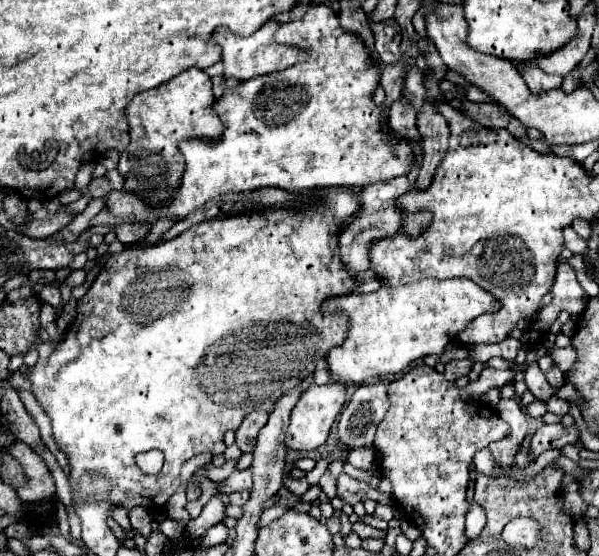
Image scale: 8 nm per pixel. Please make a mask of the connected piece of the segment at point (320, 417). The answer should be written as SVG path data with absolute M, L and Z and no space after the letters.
M325 383L325 385L309 385L309 389L301 395L297 401L293 413L291 413L291 423L285 435L285 445L295 451L309 451L317 449L327 441L329 429L335 423L339 411L345 405L345 395L347 395L347 385L345 383Z

